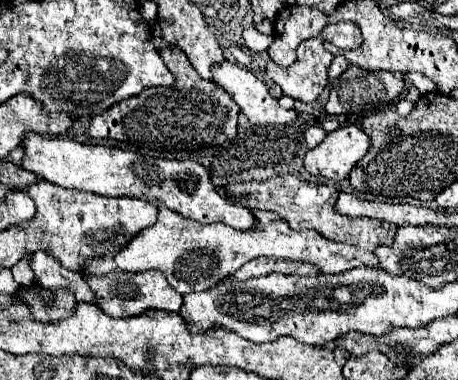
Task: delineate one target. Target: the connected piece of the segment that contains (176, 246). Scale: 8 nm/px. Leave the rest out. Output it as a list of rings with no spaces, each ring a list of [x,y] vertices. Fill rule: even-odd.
[[[158,207],[158,219],[152,227],[136,233],[122,251],[108,253],[96,259],[90,259],[82,273],[86,275],[106,275],[110,271],[128,271],[128,273],[140,273],[148,269],[156,269],[164,273],[170,287],[178,291],[180,295],[186,293],[198,293],[206,291],[220,279],[232,275],[238,271],[244,263],[256,259],[256,257],[276,257],[276,259],[298,259],[316,265],[322,273],[344,273],[354,267],[378,267],[378,259],[372,251],[358,251],[352,245],[344,243],[332,243],[330,239],[324,239],[316,231],[294,231],[288,227],[286,221],[282,221],[272,211],[260,211],[252,209],[252,215],[256,217],[256,227],[248,231],[232,229],[224,223],[208,223],[200,225],[192,219],[186,219],[168,207]]]

